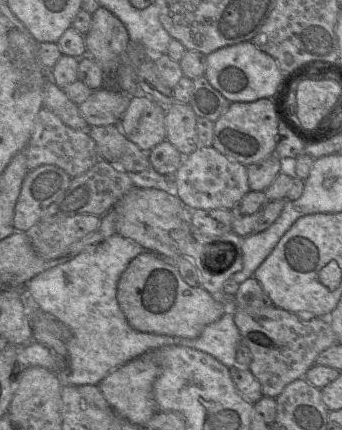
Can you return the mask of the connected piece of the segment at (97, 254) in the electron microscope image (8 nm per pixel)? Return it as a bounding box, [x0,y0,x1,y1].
[21,233,242,386]

